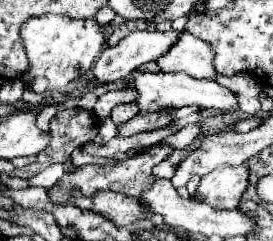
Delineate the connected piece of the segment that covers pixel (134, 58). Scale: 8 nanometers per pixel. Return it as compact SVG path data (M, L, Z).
M131 32L117 46L105 48L95 62L93 74L101 84L117 82L135 68L163 56L177 40L179 32Z

